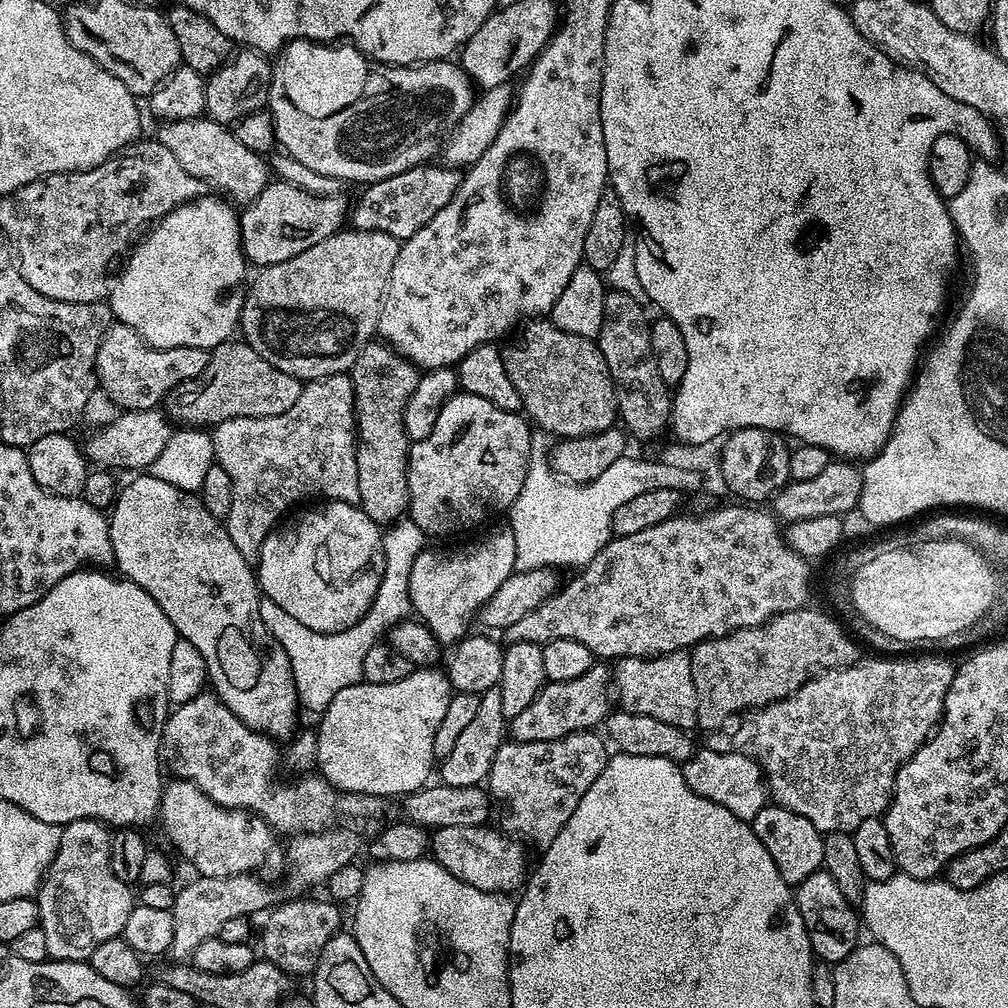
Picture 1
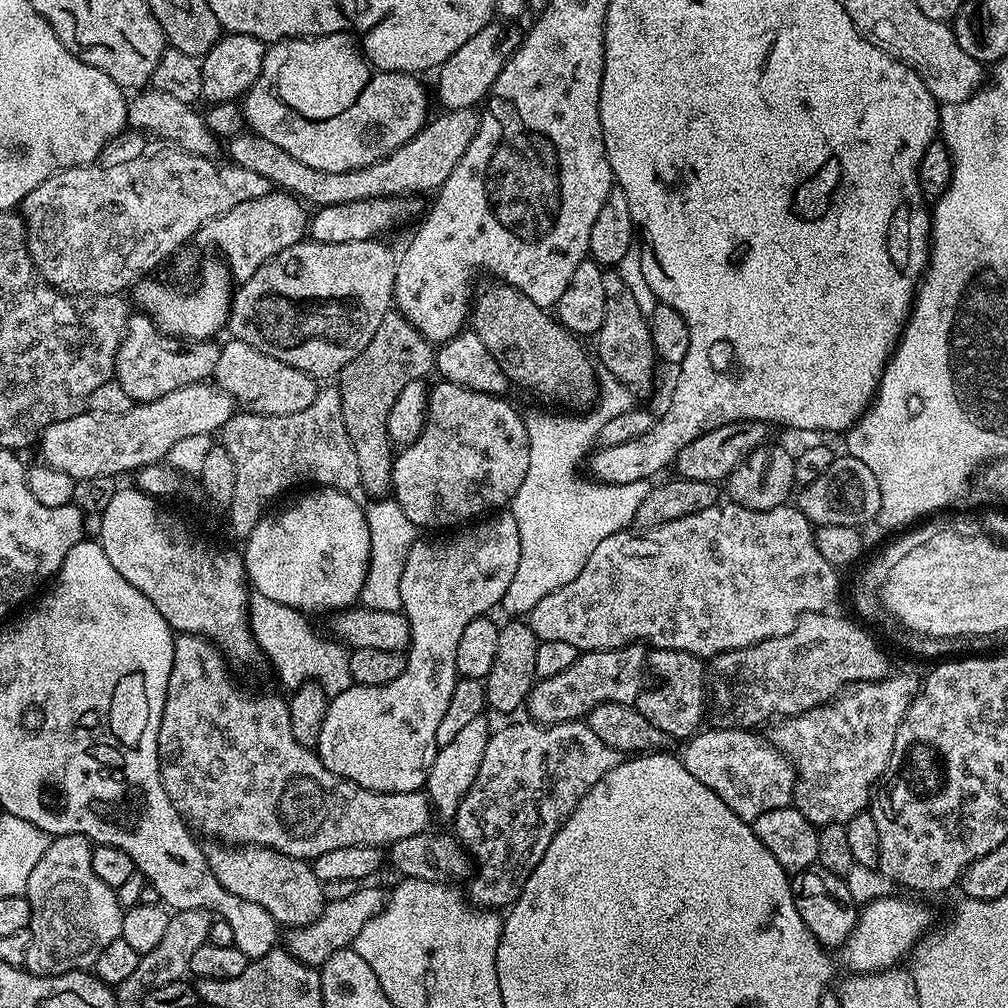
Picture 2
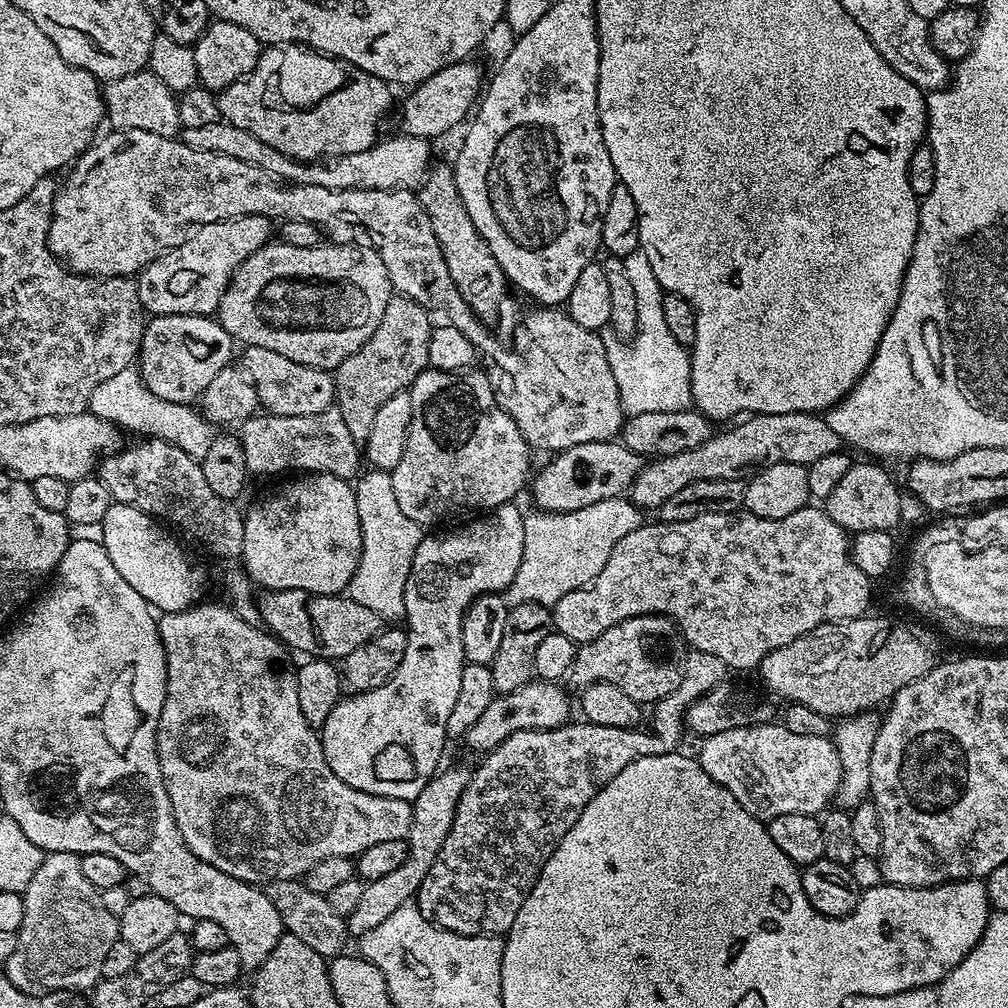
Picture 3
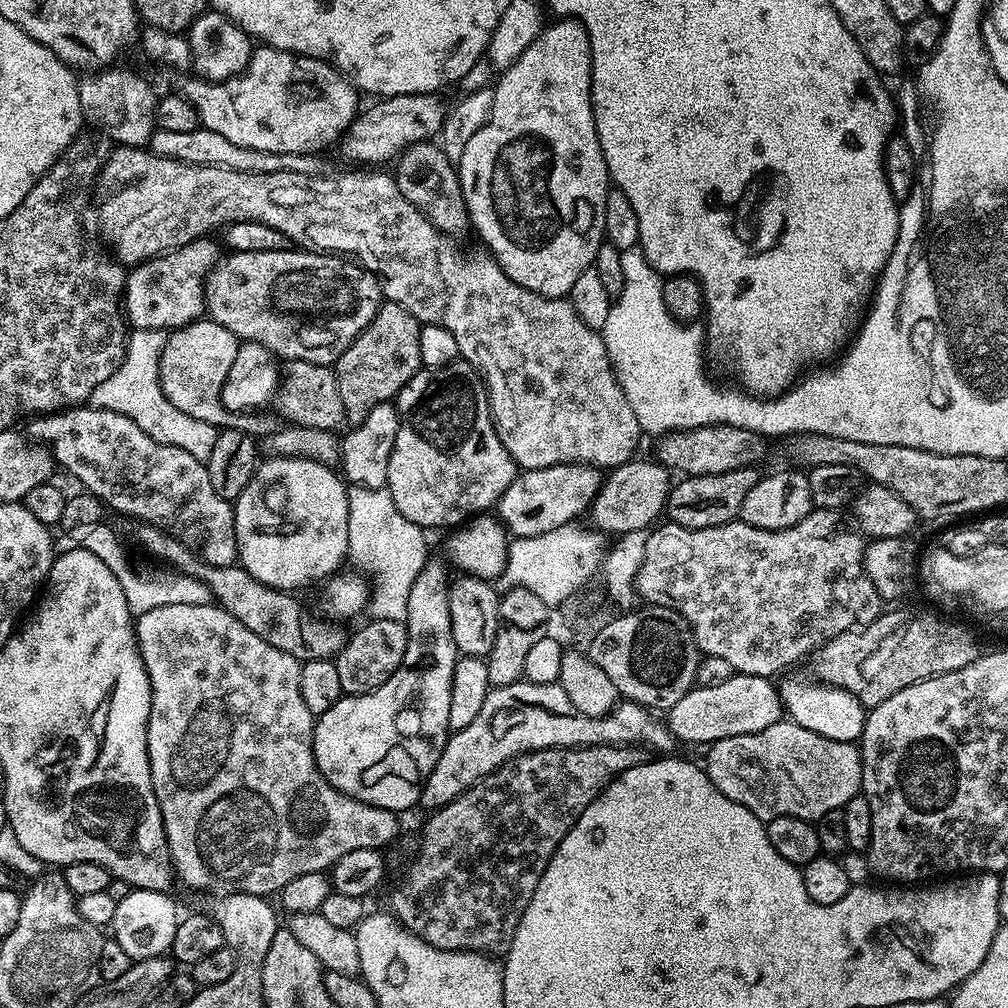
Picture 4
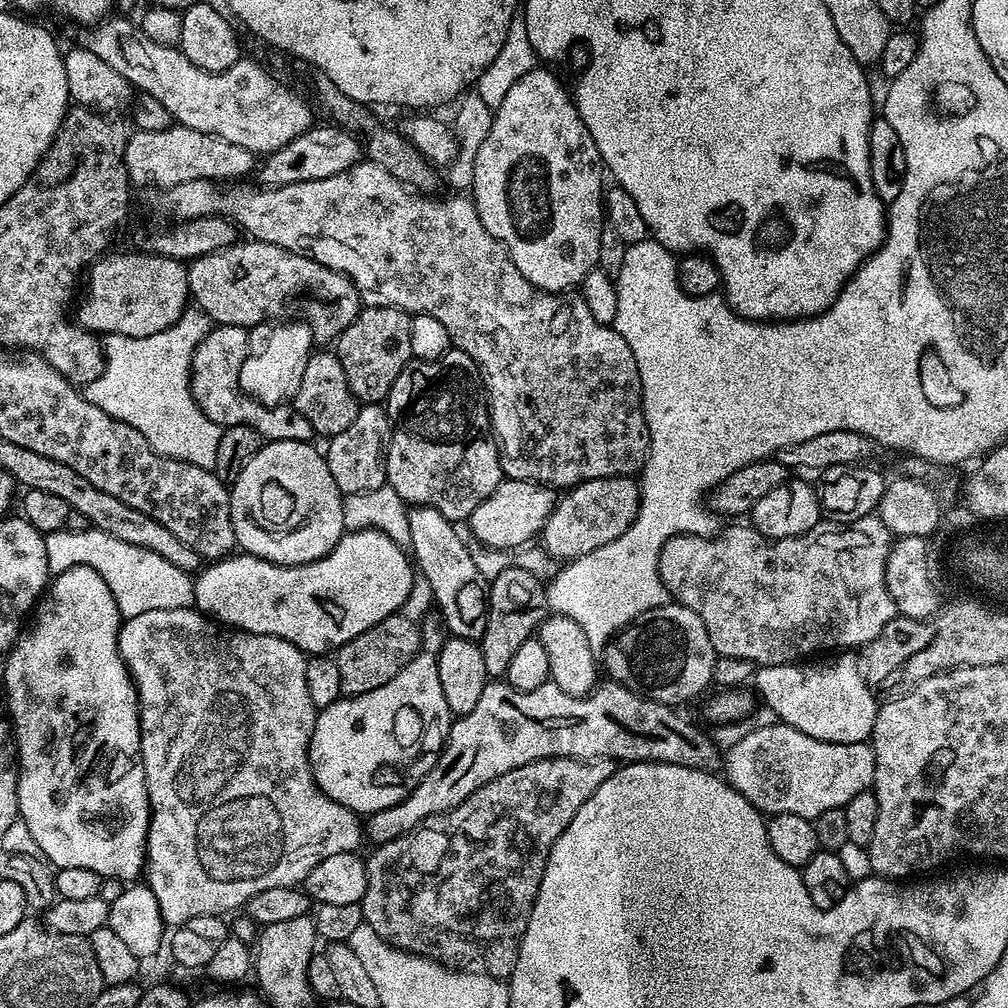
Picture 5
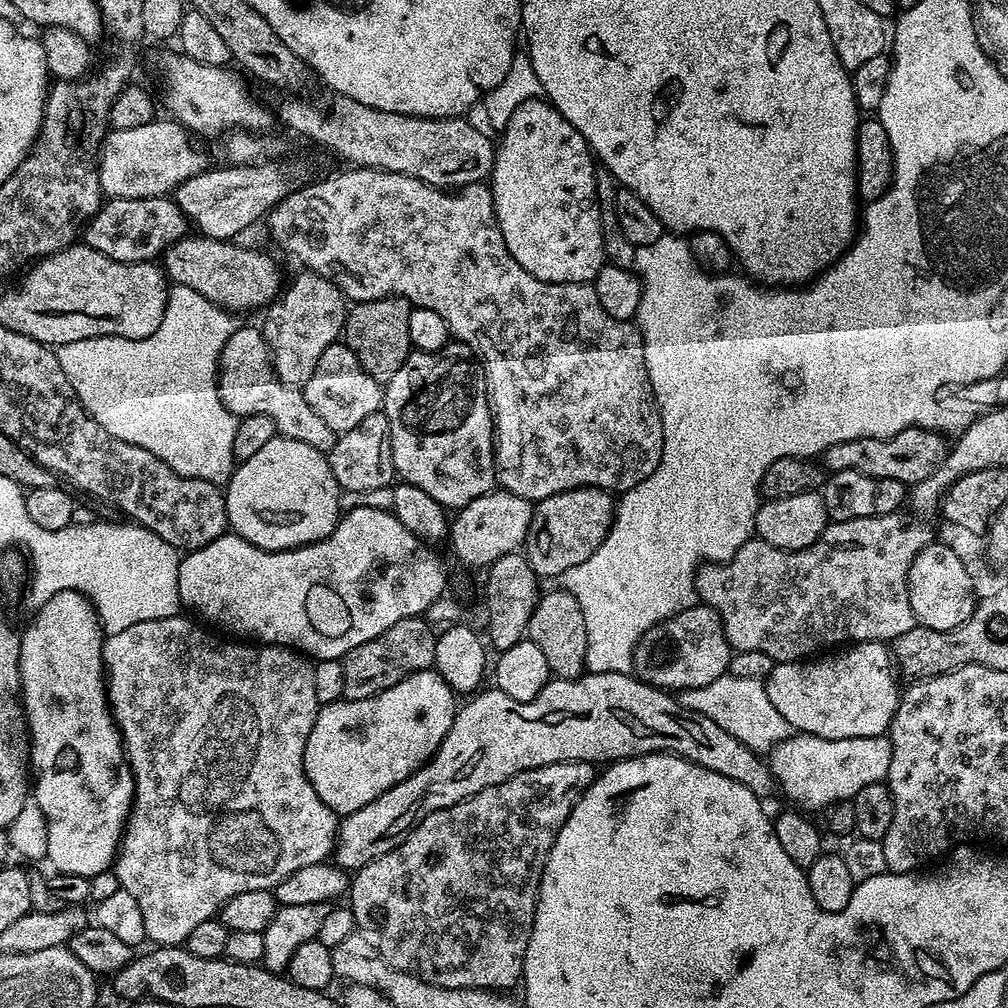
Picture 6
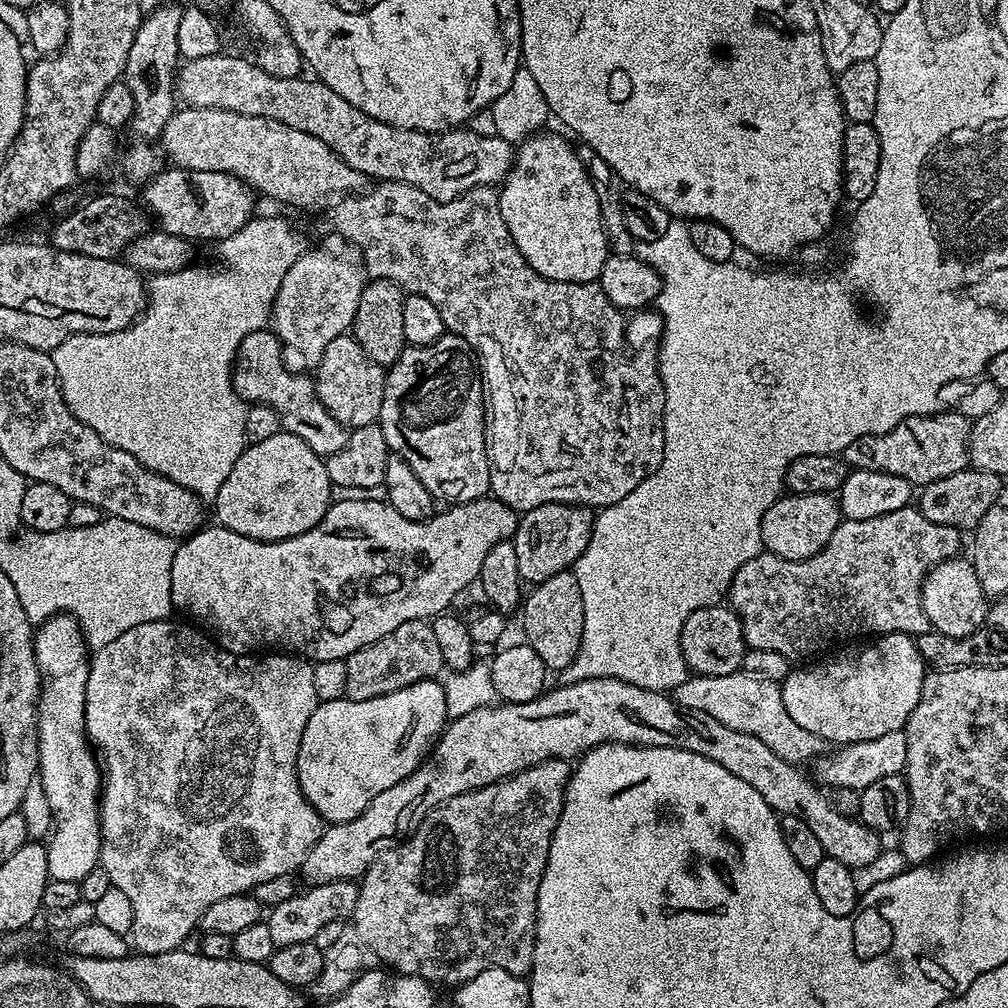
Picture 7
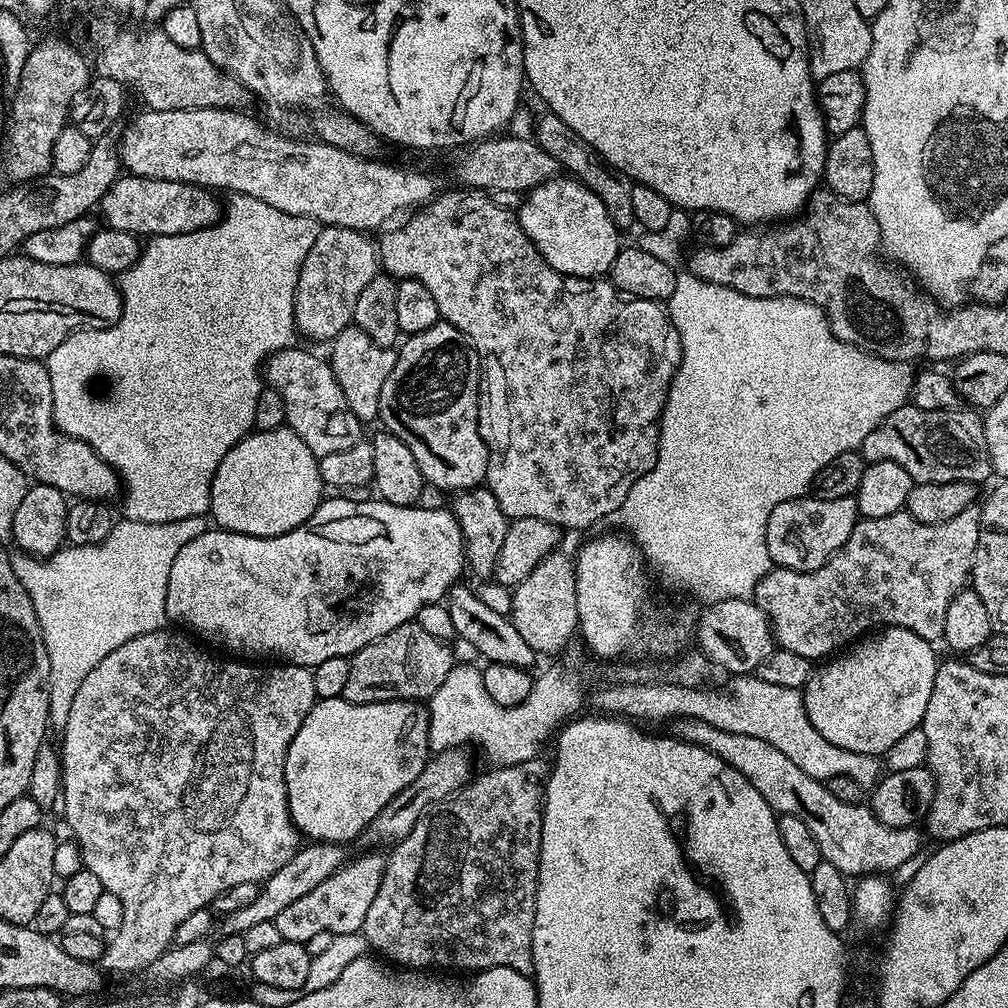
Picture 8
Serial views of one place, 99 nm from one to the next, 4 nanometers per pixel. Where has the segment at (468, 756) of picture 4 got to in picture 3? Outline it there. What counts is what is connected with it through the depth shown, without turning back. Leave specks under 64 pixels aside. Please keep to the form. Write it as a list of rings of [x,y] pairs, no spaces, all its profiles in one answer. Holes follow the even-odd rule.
[[[529,682],[518,690],[497,695],[490,706],[486,706],[482,718],[470,726],[466,743],[479,754],[487,754],[510,734],[518,734],[520,730],[546,730],[569,723],[568,700],[560,687],[556,682]]]

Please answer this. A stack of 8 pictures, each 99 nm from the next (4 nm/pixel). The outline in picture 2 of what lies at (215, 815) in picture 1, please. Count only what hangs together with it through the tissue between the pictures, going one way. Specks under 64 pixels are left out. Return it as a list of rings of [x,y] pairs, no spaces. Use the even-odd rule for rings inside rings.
[[[212,842],[209,845],[206,848],[208,865],[210,870],[214,870],[218,882],[222,882],[222,886],[226,886],[226,890],[230,890],[232,894],[238,894],[240,898],[246,898],[248,902],[258,902],[258,906],[265,908],[274,917],[277,925],[286,924],[285,926],[289,929],[304,927],[322,914],[326,903],[323,896],[323,884],[314,874],[309,861],[287,856],[272,848],[260,848],[256,844],[225,846],[219,842]]]

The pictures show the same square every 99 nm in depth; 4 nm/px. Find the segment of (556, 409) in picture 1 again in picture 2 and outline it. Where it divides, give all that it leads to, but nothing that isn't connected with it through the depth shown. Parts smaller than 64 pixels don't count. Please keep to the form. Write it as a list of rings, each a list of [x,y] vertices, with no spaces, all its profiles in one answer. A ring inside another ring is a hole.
[[[488,282],[488,283],[492,283],[492,284],[486,285],[485,288],[481,290],[481,292],[479,289],[479,291],[477,291],[475,293],[474,299],[471,301],[471,304],[470,304],[470,328],[471,328],[471,331],[474,331],[478,334],[478,338],[482,338],[482,342],[486,342],[486,350],[490,350],[490,354],[494,354],[494,359],[496,359],[496,361],[498,362],[498,366],[502,366],[502,370],[507,374],[509,381],[511,381],[511,383],[513,385],[521,384],[522,387],[529,388],[530,391],[537,392],[538,395],[545,396],[545,398],[548,400],[552,400],[555,398],[555,396],[557,396],[557,398],[560,399],[562,403],[569,404],[569,406],[572,407],[569,409],[572,409],[572,410],[587,409],[589,407],[589,405],[591,405],[593,403],[593,401],[595,401],[597,399],[598,377],[596,378],[596,372],[594,369],[592,369],[593,357],[590,355],[590,352],[589,352],[590,357],[588,357],[587,350],[584,349],[582,345],[580,345],[583,343],[581,343],[581,341],[579,339],[577,339],[577,337],[573,336],[572,333],[567,332],[567,330],[564,329],[564,327],[560,324],[560,321],[556,319],[555,315],[553,315],[553,313],[551,311],[545,310],[543,308],[539,308],[538,305],[536,305],[534,302],[530,302],[530,298],[526,294],[522,294],[521,292],[519,292],[519,290],[516,287],[514,287],[512,284],[505,284],[503,282]]]

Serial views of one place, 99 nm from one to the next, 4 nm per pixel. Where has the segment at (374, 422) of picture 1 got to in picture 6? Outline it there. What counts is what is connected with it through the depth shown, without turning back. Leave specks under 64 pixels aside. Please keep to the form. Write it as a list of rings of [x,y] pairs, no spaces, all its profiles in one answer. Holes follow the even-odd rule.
[[[383,296],[381,300],[365,298],[361,304],[347,309],[344,318],[343,343],[358,358],[362,370],[370,374],[370,378],[387,382],[398,374],[398,370],[406,362],[409,352],[413,351],[410,342],[410,314],[414,305],[401,296]]]

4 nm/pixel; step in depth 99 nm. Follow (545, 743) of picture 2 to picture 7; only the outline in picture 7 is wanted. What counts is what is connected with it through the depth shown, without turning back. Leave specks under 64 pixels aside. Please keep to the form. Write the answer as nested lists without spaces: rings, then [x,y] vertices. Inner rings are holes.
[[[547,760],[496,784],[455,796],[429,812],[409,839],[383,852],[359,881],[358,902],[350,917],[351,923],[356,923],[355,935],[373,957],[393,973],[417,976],[433,986],[459,986],[491,968],[527,977],[536,945],[538,886],[572,769],[569,761]]]

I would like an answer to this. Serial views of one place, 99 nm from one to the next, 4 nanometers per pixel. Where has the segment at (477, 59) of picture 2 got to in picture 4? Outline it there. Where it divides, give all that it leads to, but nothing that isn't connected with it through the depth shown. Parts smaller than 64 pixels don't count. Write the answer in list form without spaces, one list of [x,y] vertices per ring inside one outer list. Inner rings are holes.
[[[422,92],[377,99],[368,109],[365,107],[340,136],[338,147],[341,154],[348,160],[361,160],[364,166],[384,166],[388,159],[389,163],[408,145],[432,140],[442,128],[446,113],[446,104],[440,98],[439,95]]]

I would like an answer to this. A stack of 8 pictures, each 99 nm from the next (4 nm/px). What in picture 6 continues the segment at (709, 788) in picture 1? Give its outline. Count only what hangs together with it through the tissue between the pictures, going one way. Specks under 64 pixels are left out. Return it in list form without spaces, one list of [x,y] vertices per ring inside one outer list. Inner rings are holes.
[[[794,734],[776,745],[770,756],[773,758],[770,766],[779,789],[781,786],[787,796],[796,803],[793,805],[806,810],[809,810],[808,808],[822,810],[826,805],[833,804],[834,801],[852,799],[865,786],[881,783],[888,775],[891,757],[891,739],[885,735],[834,740]]]

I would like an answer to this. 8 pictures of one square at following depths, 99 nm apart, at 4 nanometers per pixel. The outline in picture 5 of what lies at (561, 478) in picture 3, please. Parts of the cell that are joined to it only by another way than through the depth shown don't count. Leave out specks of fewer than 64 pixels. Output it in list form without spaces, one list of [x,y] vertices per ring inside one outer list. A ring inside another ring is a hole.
[[[505,478],[494,490],[494,494],[490,494],[490,498],[483,500],[472,512],[472,532],[488,548],[523,549],[531,541],[528,540],[531,536],[539,537],[543,533],[546,518],[550,518],[557,499],[557,489],[549,485]]]

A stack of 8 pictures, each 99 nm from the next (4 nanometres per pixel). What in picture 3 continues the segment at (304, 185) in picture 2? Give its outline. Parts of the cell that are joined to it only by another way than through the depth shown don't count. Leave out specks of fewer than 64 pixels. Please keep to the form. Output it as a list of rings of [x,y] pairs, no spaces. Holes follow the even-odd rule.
[[[227,122],[185,128],[182,132],[182,139],[194,150],[222,154],[226,158],[238,158],[258,170],[269,172],[277,180],[289,184],[326,186],[326,190],[390,190],[391,192],[406,190],[411,192],[419,189],[428,176],[430,165],[433,163],[431,148],[433,145],[417,136],[395,135],[390,140],[381,139],[358,154],[337,156],[327,162],[296,160],[293,156],[287,156],[285,152],[274,150],[274,146],[266,146],[266,142],[262,142],[260,138],[254,138],[249,132],[238,130],[236,126]]]

